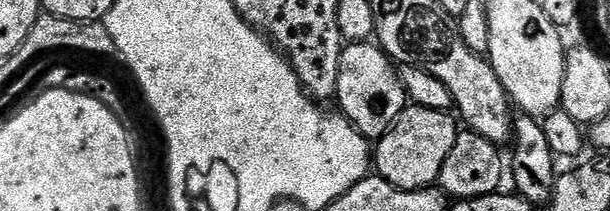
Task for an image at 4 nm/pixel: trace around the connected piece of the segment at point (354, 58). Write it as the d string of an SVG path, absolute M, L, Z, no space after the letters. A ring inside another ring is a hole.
M376 41L351 42L342 49L335 102L351 125L370 140L383 137L405 110L407 99L398 67Z

